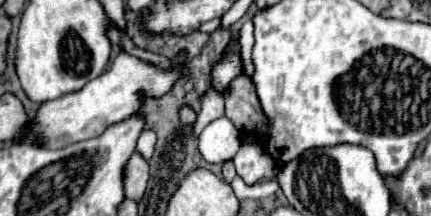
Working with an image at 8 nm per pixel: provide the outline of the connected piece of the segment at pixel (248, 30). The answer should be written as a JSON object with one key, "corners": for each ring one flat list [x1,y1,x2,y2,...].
{"corners":[[248,19,248,21,242,25,242,29,240,29,240,53,242,53,242,61,248,65,248,67,244,69,244,73,246,73,248,77,252,77,252,73,254,73,254,69,250,67,252,47,254,47,254,23,252,23,252,19]]}

